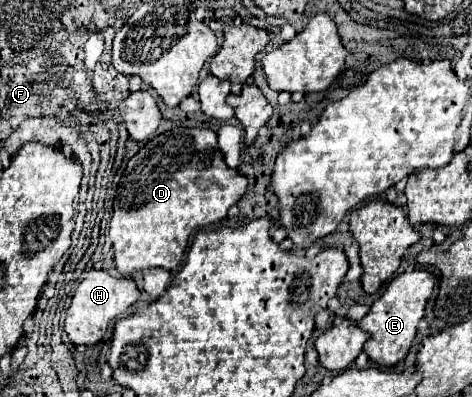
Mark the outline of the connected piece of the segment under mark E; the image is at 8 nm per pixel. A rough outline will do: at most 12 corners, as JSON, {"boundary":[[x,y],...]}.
{"boundary":[[426,270],[398,274],[358,322],[380,366],[406,358],[434,290]]}

